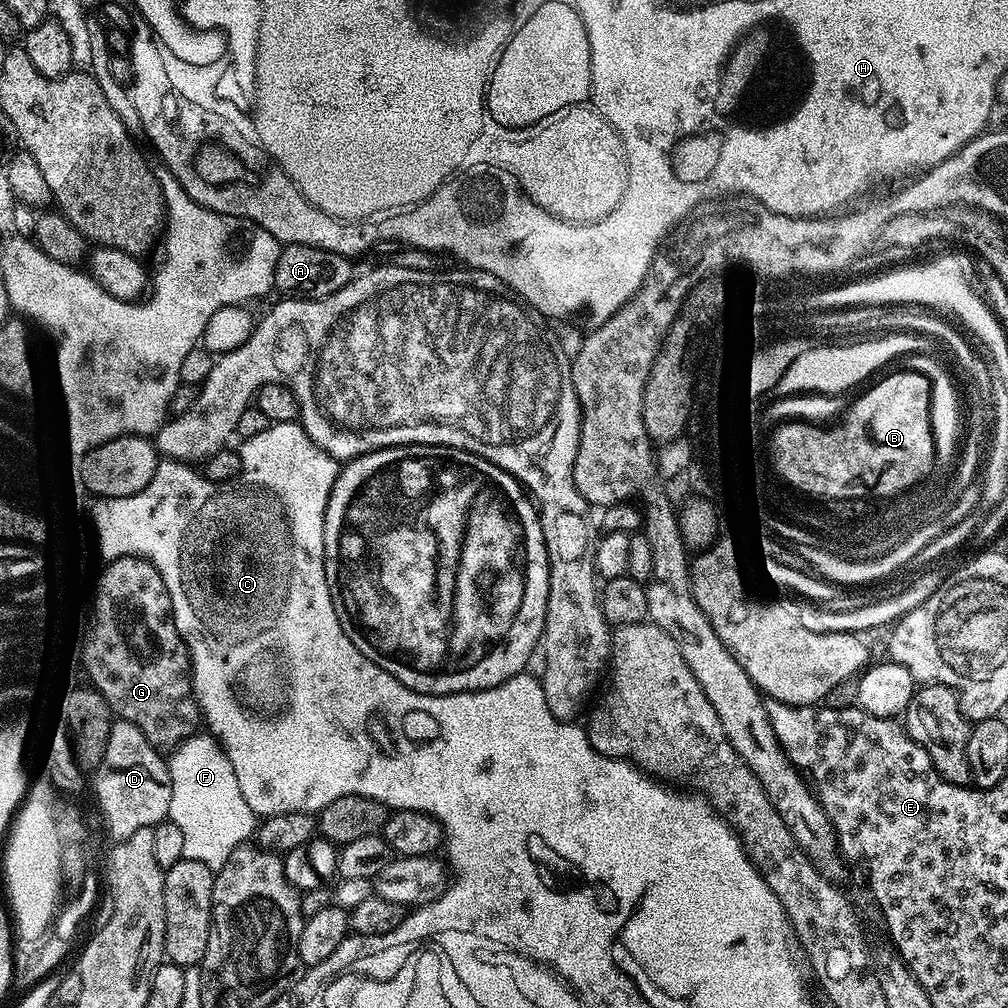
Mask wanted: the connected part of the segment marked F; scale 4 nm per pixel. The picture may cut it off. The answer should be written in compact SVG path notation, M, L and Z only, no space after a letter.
M193 734L181 740L167 757L172 783L168 816L182 830L184 859L202 862L219 870L232 857L236 848L255 833L258 817L246 806L230 758L215 735Z

